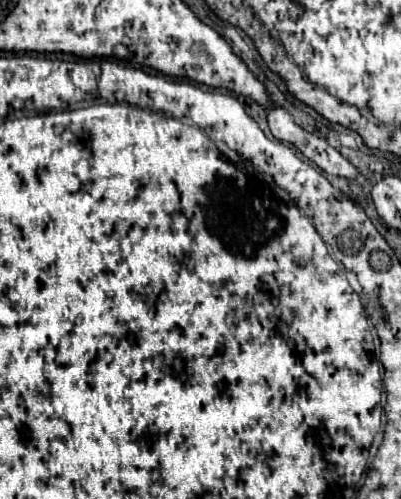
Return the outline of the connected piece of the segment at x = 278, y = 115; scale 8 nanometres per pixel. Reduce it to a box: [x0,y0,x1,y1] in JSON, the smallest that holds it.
[267,107,307,145]

